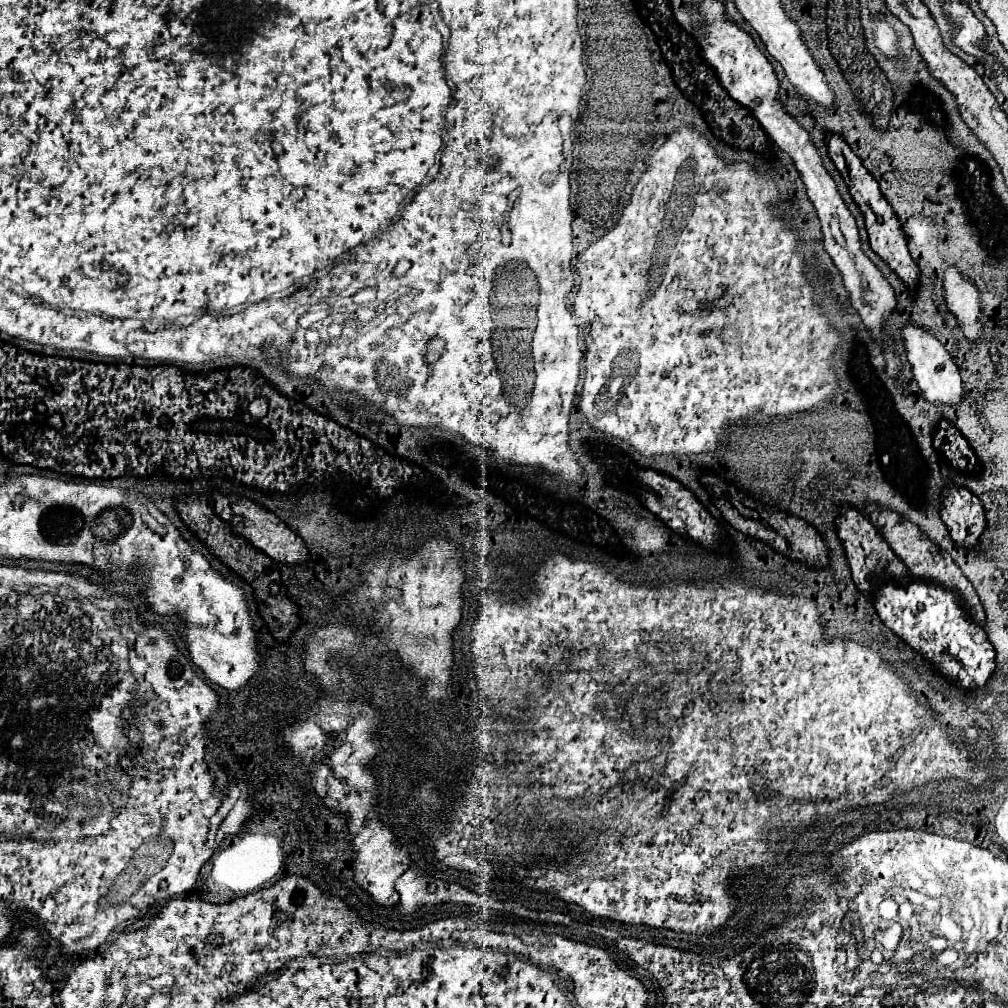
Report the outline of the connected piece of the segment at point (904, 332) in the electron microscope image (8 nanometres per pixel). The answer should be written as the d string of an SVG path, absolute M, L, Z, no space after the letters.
M905 323L901 327L901 339L903 339L903 349L907 353L907 361L911 363L911 369L913 369L913 377L915 377L923 397L937 407L959 405L963 399L963 383L961 383L959 369L953 363L947 349L929 331L925 331L917 323Z

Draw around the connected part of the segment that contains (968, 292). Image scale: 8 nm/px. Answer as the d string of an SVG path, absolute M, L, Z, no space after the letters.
M947 267L945 271L945 297L949 311L957 317L963 333L969 341L979 341L983 327L979 323L979 291L965 279L957 267Z

